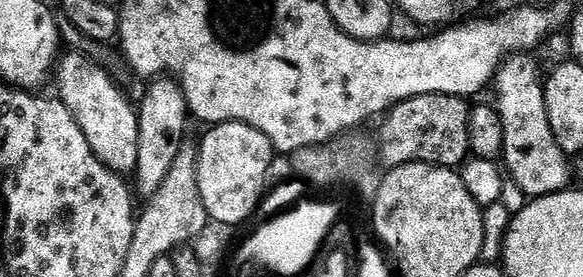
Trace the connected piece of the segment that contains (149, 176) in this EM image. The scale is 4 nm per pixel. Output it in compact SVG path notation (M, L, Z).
M154 82L150 89L146 92L146 97L142 100L142 108L137 109L138 113L138 130L137 130L137 166L134 169L136 175L137 190L144 195L144 198L149 198L155 195L160 187L163 185L164 180L173 165L174 158L177 155L180 144L174 141L174 135L185 126L186 120L188 121L188 109L186 107L186 97L182 95L181 87L177 83L170 82L171 84L158 84L162 82Z

